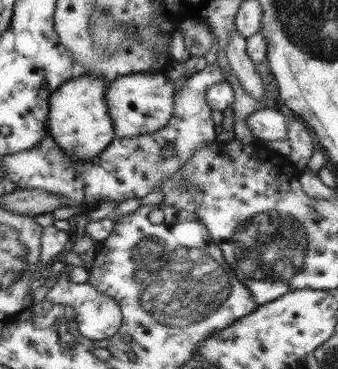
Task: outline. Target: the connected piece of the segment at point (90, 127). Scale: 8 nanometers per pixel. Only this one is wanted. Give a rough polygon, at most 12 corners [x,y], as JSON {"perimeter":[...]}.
{"perimeter":[[75,74],[49,97],[46,128],[78,165],[114,138],[107,81]]}

